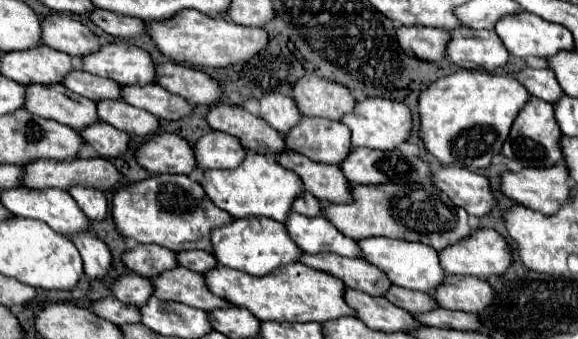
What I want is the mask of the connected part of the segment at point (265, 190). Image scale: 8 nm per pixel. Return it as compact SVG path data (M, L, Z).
M250 152L244 159L244 163L232 171L224 169L214 169L214 171L204 171L204 177L200 179L204 191L216 205L224 211L228 211L232 217L242 219L242 217L270 217L276 221L288 219L292 213L294 199L304 191L302 181L290 171L284 169L282 165L276 165L276 159L261 153Z

